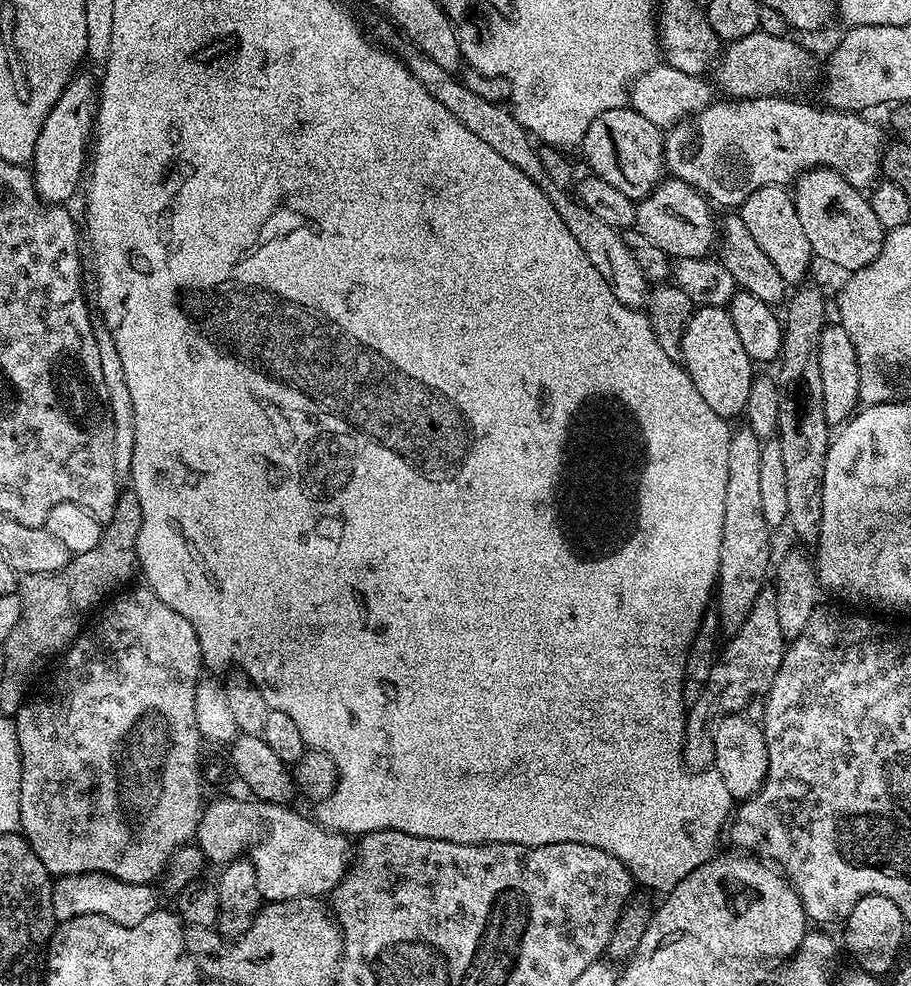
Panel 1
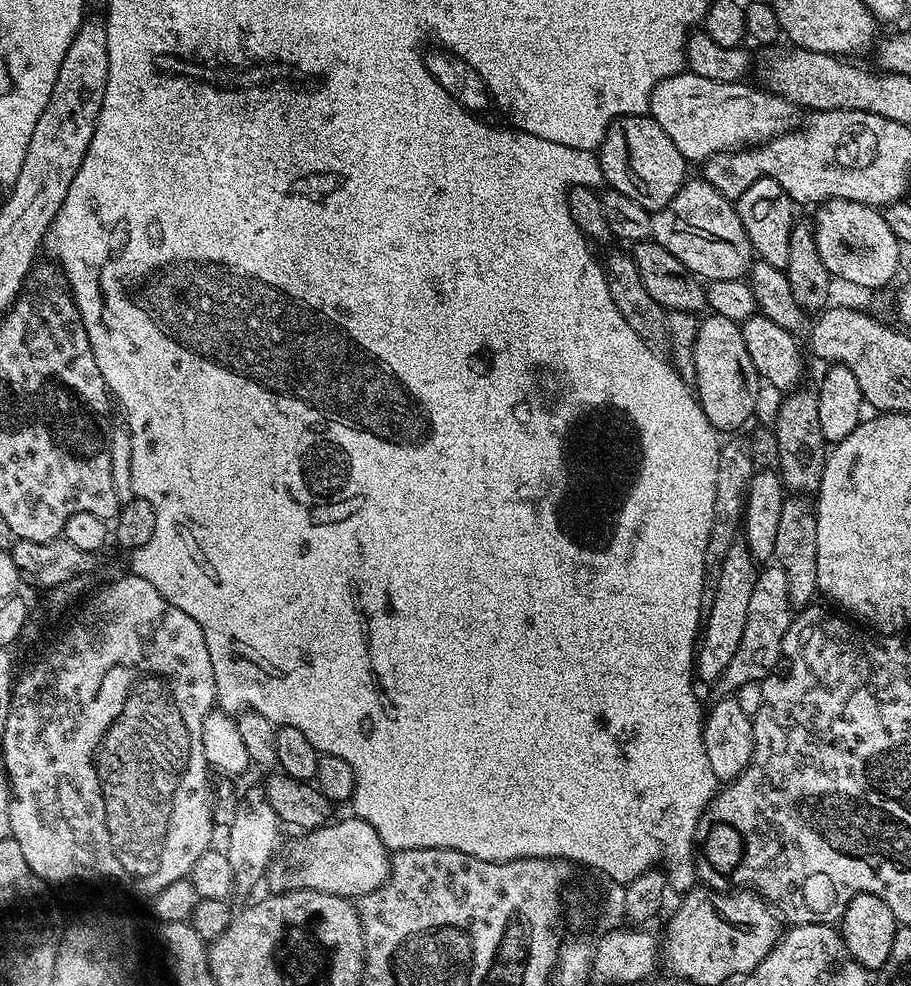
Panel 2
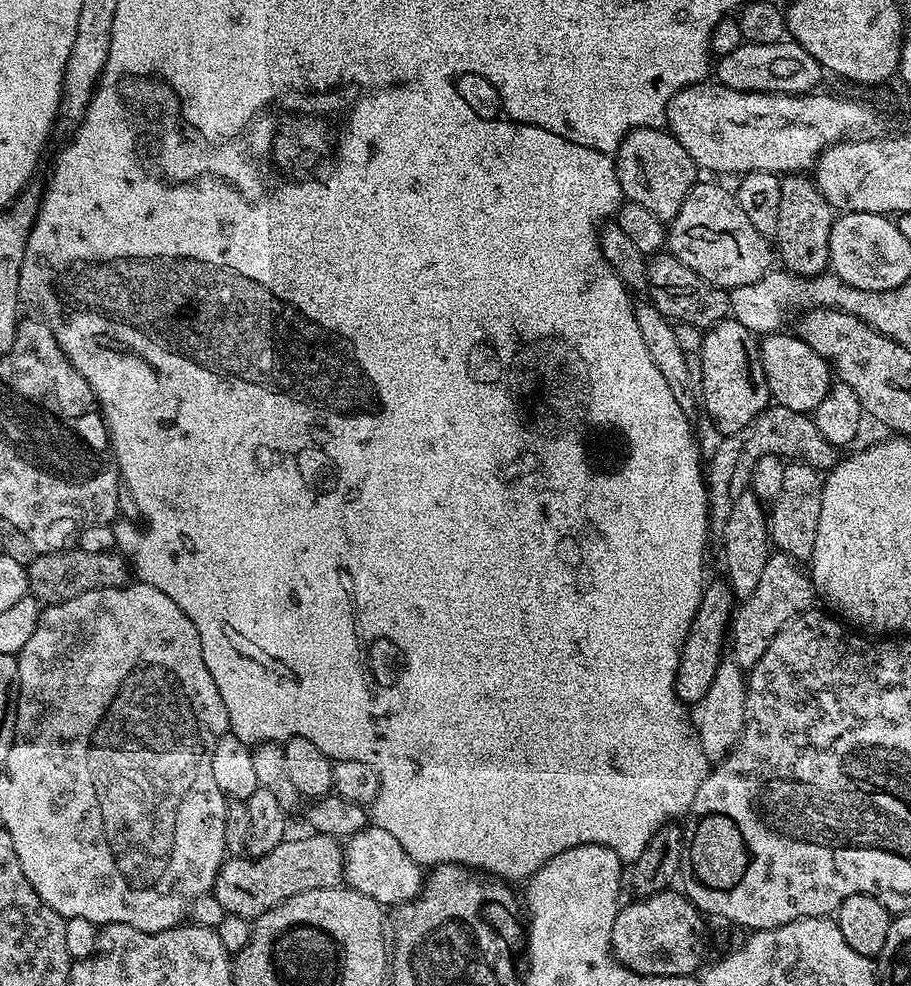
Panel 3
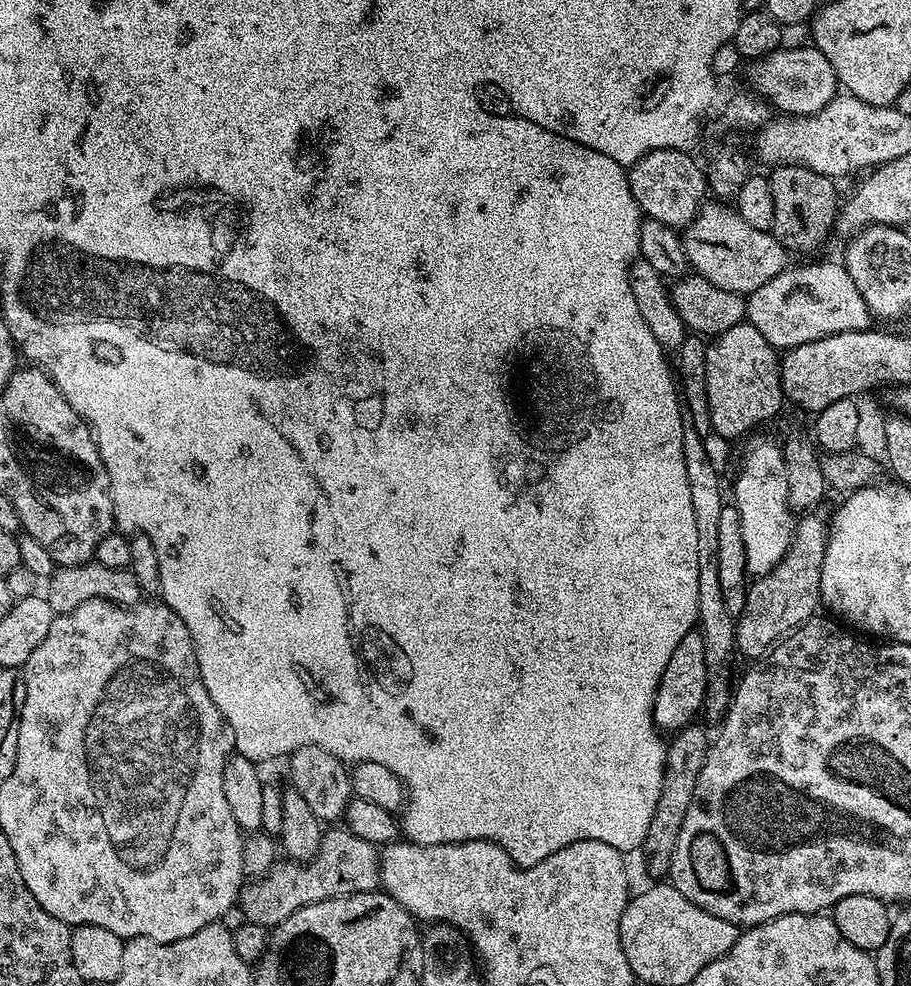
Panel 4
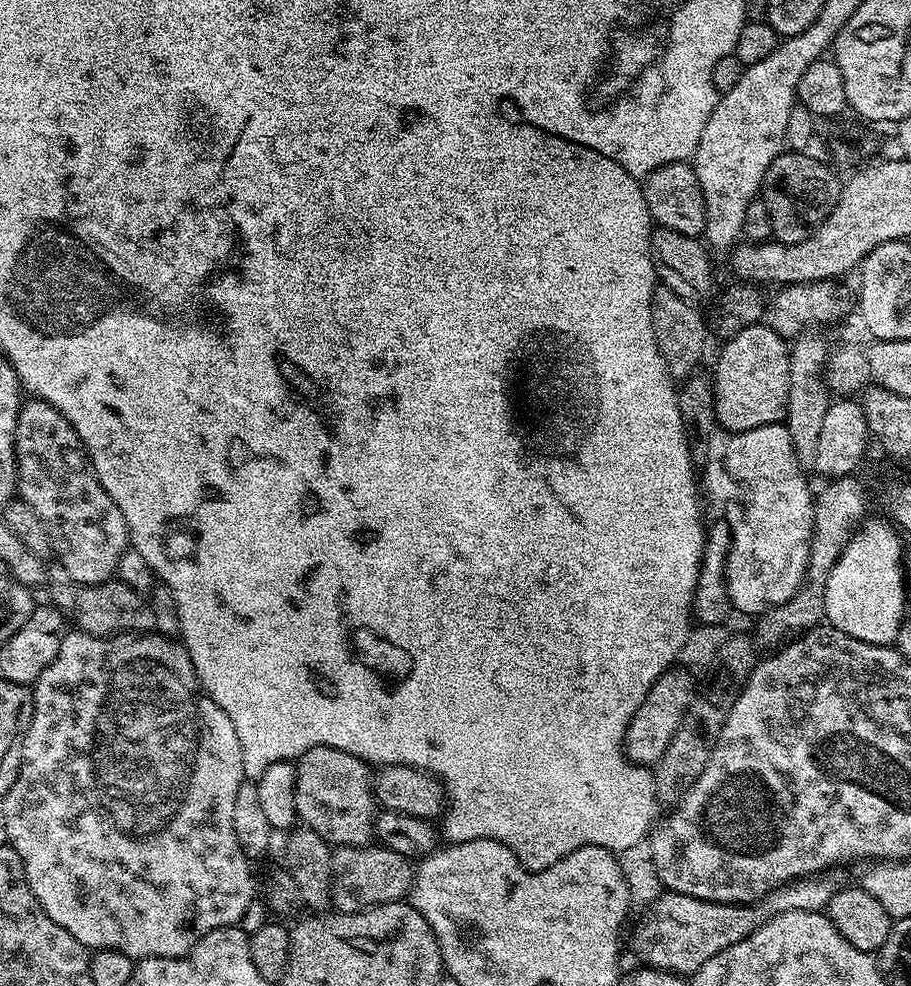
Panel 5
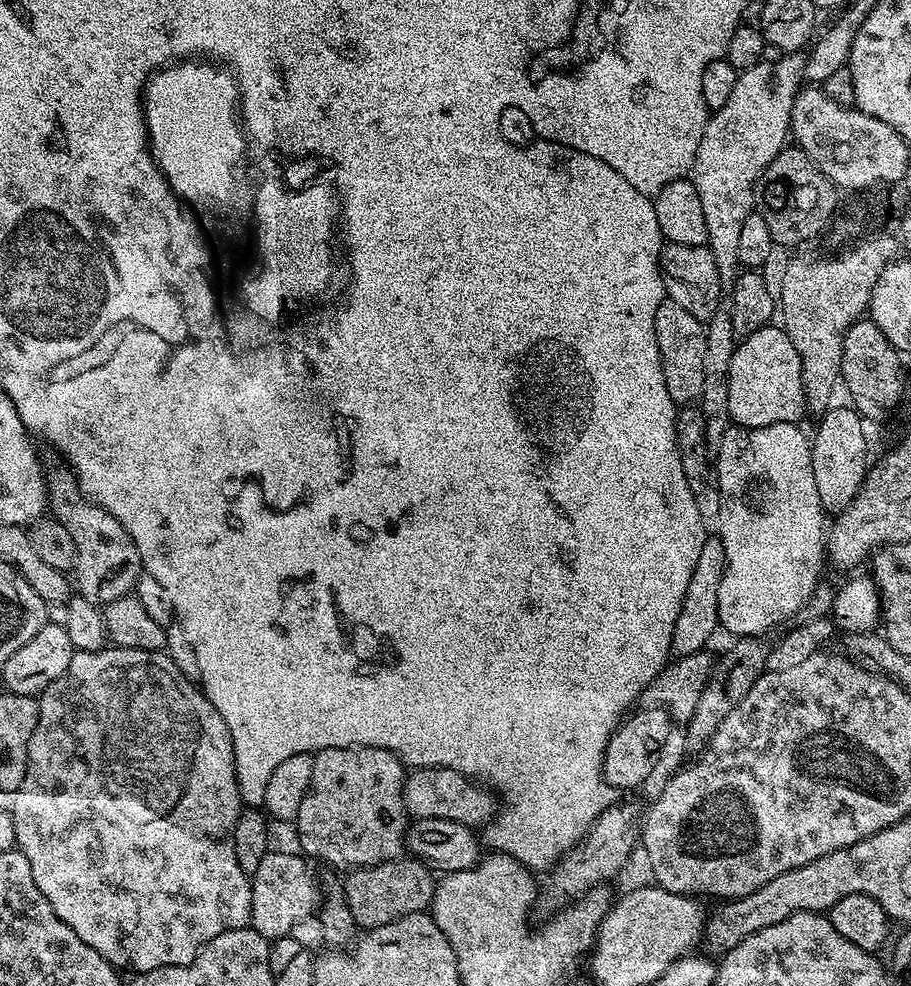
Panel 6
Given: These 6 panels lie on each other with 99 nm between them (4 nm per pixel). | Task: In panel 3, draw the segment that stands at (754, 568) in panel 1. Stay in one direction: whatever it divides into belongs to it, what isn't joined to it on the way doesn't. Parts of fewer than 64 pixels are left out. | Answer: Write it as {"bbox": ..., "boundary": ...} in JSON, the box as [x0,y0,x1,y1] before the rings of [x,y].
{"bbox":[676,579,733,706],"boundary":[[[723,579],[716,580],[713,584],[711,581],[698,602],[694,622],[690,622],[690,630],[686,634],[686,642],[678,658],[676,698],[685,706],[695,706],[702,698],[706,698],[706,690],[710,690],[710,682],[714,682],[714,674],[718,674],[718,666],[726,656],[726,641],[730,636],[733,615],[732,589]]]}

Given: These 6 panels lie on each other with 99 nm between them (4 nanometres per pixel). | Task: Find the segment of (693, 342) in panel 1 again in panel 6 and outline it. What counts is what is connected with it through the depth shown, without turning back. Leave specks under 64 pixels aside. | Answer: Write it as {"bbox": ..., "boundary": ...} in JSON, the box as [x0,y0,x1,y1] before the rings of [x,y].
{"bbox":[729,326,806,428],"boundary":[[[769,326],[743,337],[733,350],[729,368],[729,418],[742,428],[795,424],[806,416],[802,362],[783,327]]]}

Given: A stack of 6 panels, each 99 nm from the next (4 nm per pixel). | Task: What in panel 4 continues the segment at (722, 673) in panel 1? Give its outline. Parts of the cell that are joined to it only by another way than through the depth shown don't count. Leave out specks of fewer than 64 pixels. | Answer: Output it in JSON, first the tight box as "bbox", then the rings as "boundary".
{"bbox":[736,506,830,662],"boundary":[[[817,506],[805,511],[804,516],[795,521],[792,541],[786,554],[770,570],[770,574],[761,576],[751,581],[746,598],[746,606],[736,621],[736,652],[739,655],[749,656],[749,661],[755,662],[764,659],[772,651],[774,645],[789,636],[795,628],[801,628],[808,620],[817,615],[816,607],[821,607],[820,583],[822,582],[822,558],[826,554],[828,541],[828,526],[830,523],[829,509]]]}

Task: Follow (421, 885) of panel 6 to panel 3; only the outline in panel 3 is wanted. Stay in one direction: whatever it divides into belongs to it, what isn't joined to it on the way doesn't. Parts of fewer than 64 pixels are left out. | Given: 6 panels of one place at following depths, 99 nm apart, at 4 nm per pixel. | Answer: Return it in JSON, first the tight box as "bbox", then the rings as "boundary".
{"bbox":[211,834,344,922],"boundary":[[[308,834],[305,840],[286,838],[265,856],[233,856],[225,859],[218,870],[211,895],[218,898],[218,903],[227,915],[240,916],[243,920],[254,922],[262,914],[286,902],[286,898],[294,898],[294,894],[337,887],[343,875],[344,849],[341,841],[334,836]]]}

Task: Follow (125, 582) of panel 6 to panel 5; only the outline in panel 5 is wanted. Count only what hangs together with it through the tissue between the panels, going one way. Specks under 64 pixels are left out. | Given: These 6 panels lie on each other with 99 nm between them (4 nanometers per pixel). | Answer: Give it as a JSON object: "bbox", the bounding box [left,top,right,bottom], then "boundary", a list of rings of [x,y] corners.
{"bbox":[16,398,130,586],"boundary":[[[28,398],[21,403],[20,413],[16,419],[16,490],[19,499],[25,500],[42,518],[42,522],[52,535],[52,550],[55,559],[66,568],[70,578],[77,586],[101,584],[116,576],[118,558],[130,547],[128,523],[118,510],[118,506],[106,494],[102,482],[98,482],[92,471],[92,461],[84,451],[84,443],[72,429],[68,420],[54,406],[45,400]]]}

